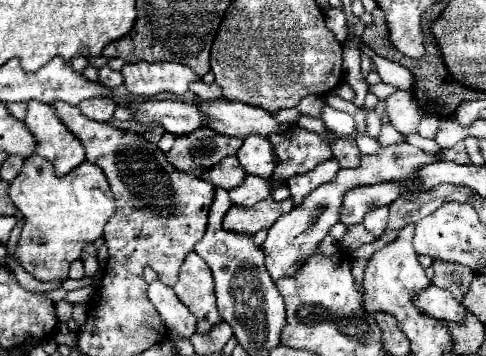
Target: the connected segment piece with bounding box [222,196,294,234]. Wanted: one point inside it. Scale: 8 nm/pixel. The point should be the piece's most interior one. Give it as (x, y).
(249, 220)

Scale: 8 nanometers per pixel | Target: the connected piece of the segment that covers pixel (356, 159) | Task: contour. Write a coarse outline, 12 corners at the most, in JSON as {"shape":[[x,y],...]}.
{"shape":[[334,136],[332,152],[340,168],[360,164],[360,150],[350,136]]}

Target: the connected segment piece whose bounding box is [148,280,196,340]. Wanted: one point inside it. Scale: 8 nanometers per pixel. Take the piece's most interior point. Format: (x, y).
(180, 322)

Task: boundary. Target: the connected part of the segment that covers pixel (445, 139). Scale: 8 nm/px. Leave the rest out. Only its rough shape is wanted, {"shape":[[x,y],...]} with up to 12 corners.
{"shape":[[450,118],[440,120],[434,140],[452,148],[470,136],[468,128]]}

